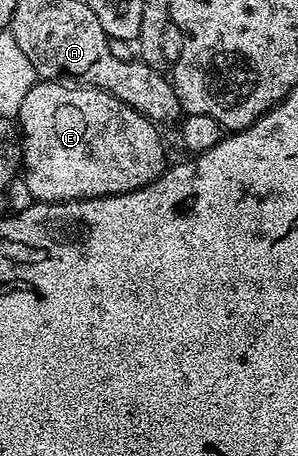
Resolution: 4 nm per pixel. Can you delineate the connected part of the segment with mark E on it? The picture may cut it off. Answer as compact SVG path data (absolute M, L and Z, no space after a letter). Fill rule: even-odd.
M37 81L22 101L18 123L22 128L22 178L41 203L130 193L150 185L166 170L157 124L96 87Z

